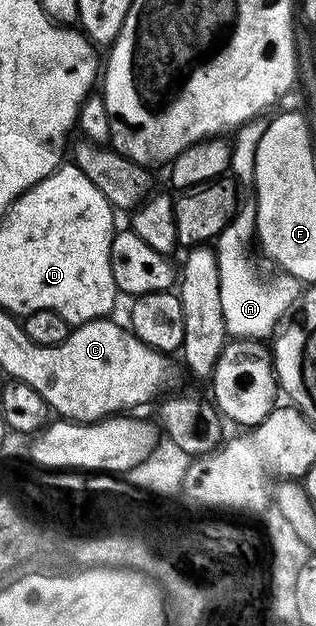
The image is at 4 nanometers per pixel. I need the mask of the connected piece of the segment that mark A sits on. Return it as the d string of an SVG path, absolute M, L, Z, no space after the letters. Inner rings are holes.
M243 203L216 238L220 266L220 306L227 333L234 338L262 338L258 336L265 332L273 333L279 327L278 319L290 307L293 309L300 300L300 282L294 276L284 271L270 277L258 273L258 268L250 257L250 243L253 245L255 240L256 208L253 203Z

